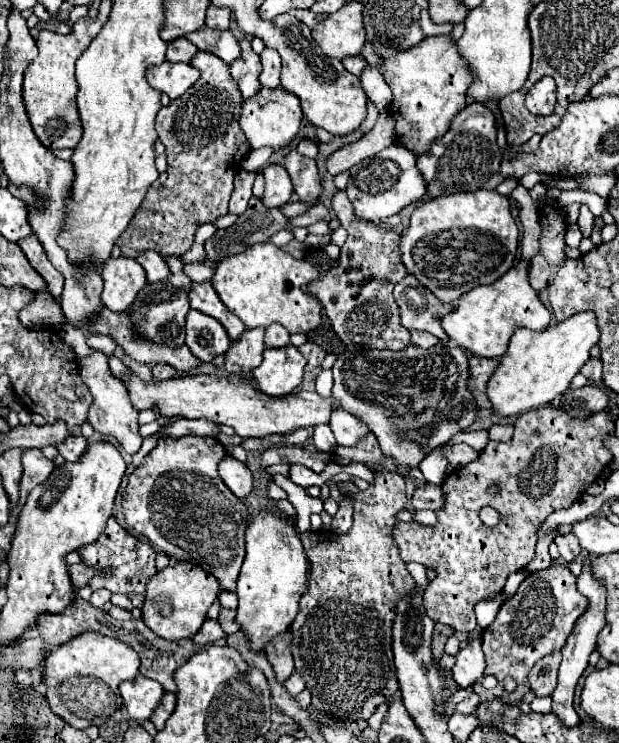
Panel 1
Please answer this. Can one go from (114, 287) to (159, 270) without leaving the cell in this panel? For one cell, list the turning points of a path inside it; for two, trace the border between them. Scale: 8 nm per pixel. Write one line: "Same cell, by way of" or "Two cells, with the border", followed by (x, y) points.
Two cells, with the border (136, 259), (143, 266), (143, 269), (145, 269), (148, 282)

